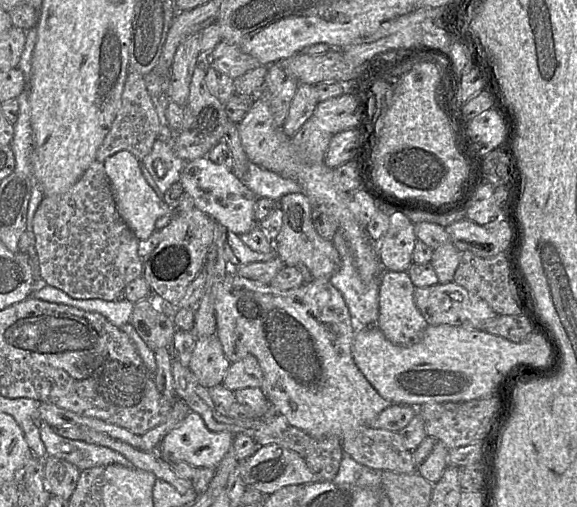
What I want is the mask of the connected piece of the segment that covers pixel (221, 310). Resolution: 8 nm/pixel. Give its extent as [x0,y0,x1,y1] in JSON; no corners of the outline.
[214,272,393,439]

